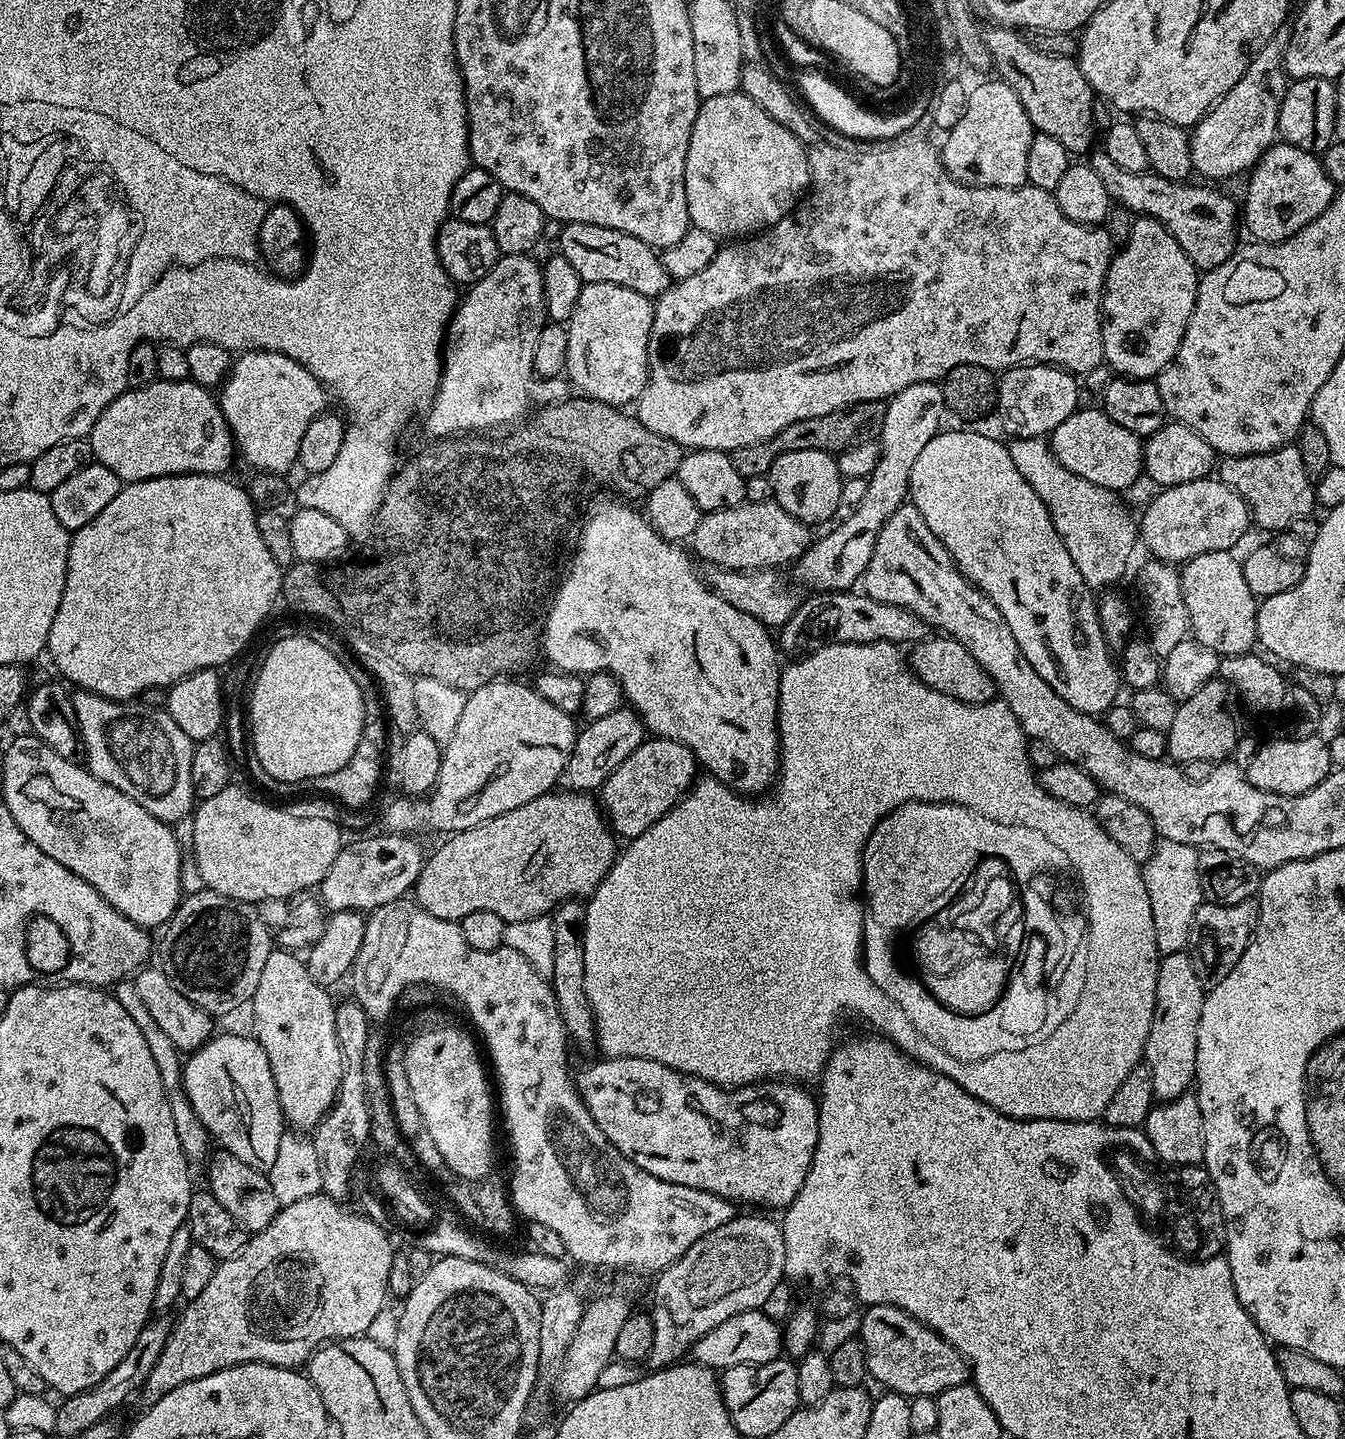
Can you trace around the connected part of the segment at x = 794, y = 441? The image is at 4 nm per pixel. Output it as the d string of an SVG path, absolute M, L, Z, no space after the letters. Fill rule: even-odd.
M867 400L857 404L847 404L844 408L834 410L830 414L822 414L814 418L802 418L802 422L790 422L774 438L762 444L751 444L736 448L730 454L738 474L745 478L750 476L766 476L772 463L782 454L790 450L822 450L839 454L851 444L857 443L865 435L867 428L875 429L884 418L884 404L879 400Z

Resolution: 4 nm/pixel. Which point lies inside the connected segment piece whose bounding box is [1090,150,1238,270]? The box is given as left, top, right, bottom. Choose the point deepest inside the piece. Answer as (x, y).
(1203, 221)

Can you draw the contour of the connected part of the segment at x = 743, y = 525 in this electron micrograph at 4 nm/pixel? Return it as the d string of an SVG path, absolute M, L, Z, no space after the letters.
M772 500L761 504L745 502L736 508L703 513L690 538L690 545L691 551L709 564L739 572L776 570L781 567L779 564L791 565L808 549L814 539L812 532L809 525L794 518L794 514L786 514L786 510Z

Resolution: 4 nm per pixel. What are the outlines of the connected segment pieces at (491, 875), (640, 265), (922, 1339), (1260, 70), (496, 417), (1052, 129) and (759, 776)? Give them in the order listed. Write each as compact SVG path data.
M553 790L544 796L534 798L534 802L526 802L526 806L518 806L518 810L510 810L498 818L490 818L478 826L470 826L470 830L451 833L445 839L448 841L433 856L431 853L425 859L424 868L421 870L421 874L414 885L415 903L425 908L430 914L434 914L434 918L455 920L457 922L462 918L466 918L466 914L474 914L474 910L490 910L494 914L498 914L498 918L502 918L505 925L507 925L510 923L525 922L527 919L547 917L549 914L555 912L557 907L566 900L580 900L581 898L591 896L592 892L602 882L602 878L606 878L606 874L612 868L612 864L616 861L618 855L618 847L616 848L616 843L618 843L617 837L614 835L605 813L602 811L597 797L596 800L594 797L595 795L586 792Z
M564 224L561 229L560 248L558 248L559 255L564 256L566 258L566 262L570 262L570 266L574 266L574 270L578 270L578 278L584 281L585 284L593 284L594 282L610 282L614 286L626 286L630 290L638 290L638 294L642 294L649 298L658 297L664 293L667 288L669 288L670 277L664 268L664 264L661 260L661 253L657 251L657 249L650 247L646 242L642 242L638 238L634 238L622 230L614 230L613 228L607 228L606 226L594 226L593 224Z
M874 1304L863 1309L858 1333L866 1354L868 1375L900 1396L939 1396L950 1386L969 1383L970 1365L964 1355L946 1338L918 1322L906 1310L889 1304Z
M1282 27L1272 35L1270 42L1262 46L1262 50L1246 66L1246 74L1234 82L1234 86L1211 110L1203 116L1190 132L1190 158L1193 169L1205 176L1208 182L1220 182L1216 180L1228 180L1239 172L1247 173L1255 168L1257 162L1267 148L1277 143L1279 130L1279 108L1282 106L1283 96L1288 90L1290 77L1284 71L1284 47L1288 45L1289 29Z
M501 255L499 262L456 305L448 324L446 347L442 352L440 391L426 413L428 432L432 438L452 438L457 434L484 434L487 428L523 421L528 412L528 383L534 380L534 350L538 334L544 329L548 311L544 301L544 269L531 255Z
M1003 26L983 29L986 48L992 55L995 75L1009 84L1018 94L1018 102L1026 110L1033 129L1050 134L1066 146L1070 154L1087 153L1092 144L1092 100L1090 82L1082 74L1079 63L1068 56L1055 56L1052 52L1039 52L1023 40L1019 31Z
M615 498L616 500L608 500L605 504L600 504L596 508L596 513L589 518L584 524L584 533L580 536L580 545L576 548L576 557L572 560L572 565L568 568L568 577L560 584L560 589L556 592L556 601L552 604L552 609L547 609L546 619L542 624L542 652L548 660L553 669L561 672L575 672L577 674L591 674L594 672L608 672L611 676L615 676L620 681L620 688L624 692L625 701L639 714L641 720L644 722L644 727L653 737L663 738L666 740L677 740L682 742L682 746L686 746L697 758L699 767L701 769L708 768L707 775L722 781L724 784L729 785L736 789L741 794L760 794L765 791L764 788L775 781L780 771L780 733L778 731L778 701L780 698L780 670L782 667L781 661L776 661L778 657L778 644L774 639L773 633L764 627L762 622L758 622L758 618L754 618L750 614L742 614L742 610L734 610L734 606L730 606L730 602L726 602L726 598L719 596L717 592L707 588L703 580L694 571L694 564L692 568L693 557L687 551L683 552L679 543L662 538L655 532L651 524L648 522L647 515L643 511L635 512L631 503L625 502L623 499Z

